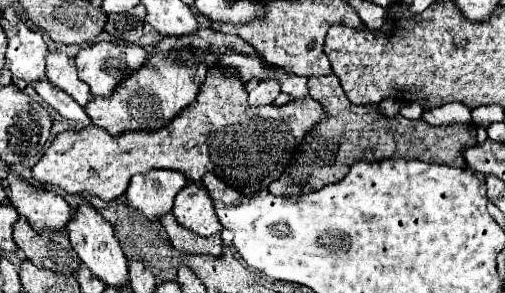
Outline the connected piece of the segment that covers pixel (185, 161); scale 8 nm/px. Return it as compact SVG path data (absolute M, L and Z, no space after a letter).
M214 65L206 73L206 79L198 91L194 107L184 107L170 125L158 131L126 131L120 135L110 135L106 129L90 125L80 131L64 131L58 133L52 145L46 149L42 159L32 169L32 179L42 185L54 185L64 189L66 193L92 193L102 201L118 199L126 193L132 175L146 173L150 169L174 169L188 175L190 181L198 183L204 173L216 173L224 183L238 189L244 197L256 195L260 189L266 189L270 181L278 179L290 161L292 151L302 141L304 131L308 131L314 123L322 119L322 105L312 97L292 99L288 105L268 105L268 107L252 107L248 103L248 93L244 81L234 71L224 71L224 67Z

